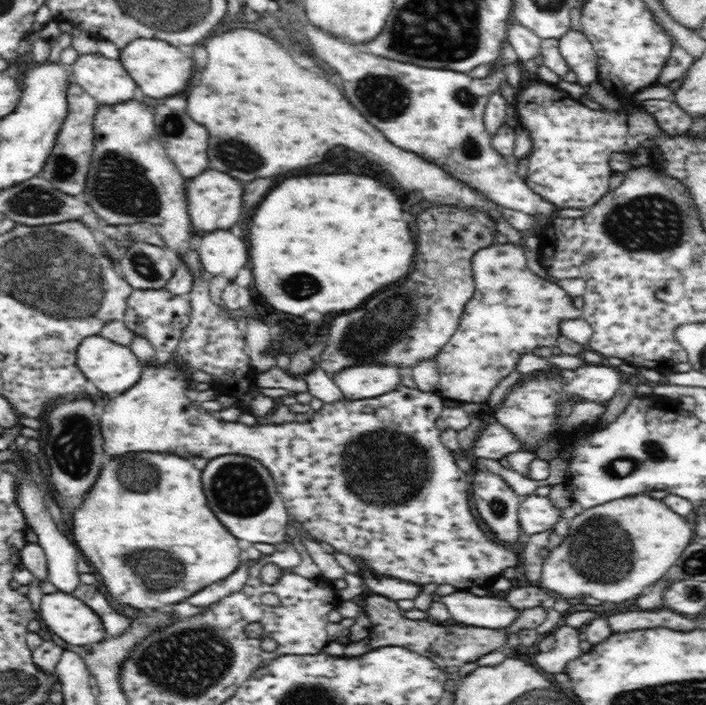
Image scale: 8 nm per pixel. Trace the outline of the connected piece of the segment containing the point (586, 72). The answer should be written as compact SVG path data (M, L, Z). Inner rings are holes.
M569 29L559 38L559 51L569 70L576 73L578 84L587 87L591 82L598 81L597 54L583 31Z

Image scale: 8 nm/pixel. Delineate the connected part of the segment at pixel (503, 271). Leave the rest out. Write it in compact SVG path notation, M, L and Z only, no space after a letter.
M494 243L480 251L476 251L472 259L472 273L476 292L464 308L464 316L460 316L460 326L435 356L439 374L438 386L435 392L450 400L460 402L486 402L492 388L498 386L510 372L518 358L526 352L532 352L538 346L557 346L560 333L560 320L564 318L582 318L583 313L574 308L572 300L552 279L547 279L534 265L534 259L528 254L523 245L512 243Z

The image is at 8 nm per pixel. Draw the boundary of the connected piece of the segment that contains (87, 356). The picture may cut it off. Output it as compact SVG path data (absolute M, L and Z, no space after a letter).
M100 335L84 339L84 342L77 349L76 362L83 375L91 380L96 388L102 390L104 394L112 394L112 392L120 394L120 392L127 391L140 380L143 372L140 360L129 346L111 342Z

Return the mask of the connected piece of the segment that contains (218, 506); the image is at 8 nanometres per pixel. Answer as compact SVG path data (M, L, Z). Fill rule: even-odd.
M222 456L220 460L208 460L202 470L202 484L208 506L236 539L275 546L288 539L285 526L290 523L291 516L287 514L272 473L258 461L250 460L248 456Z

